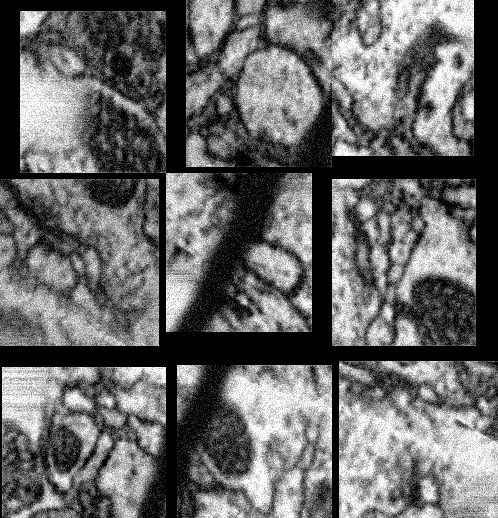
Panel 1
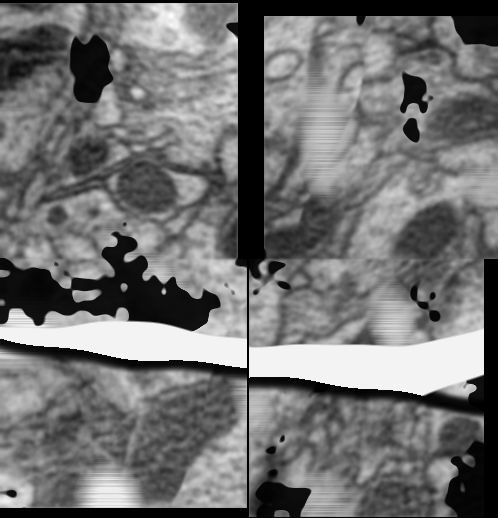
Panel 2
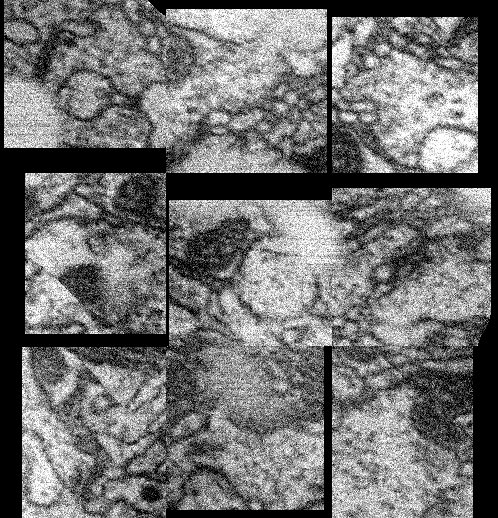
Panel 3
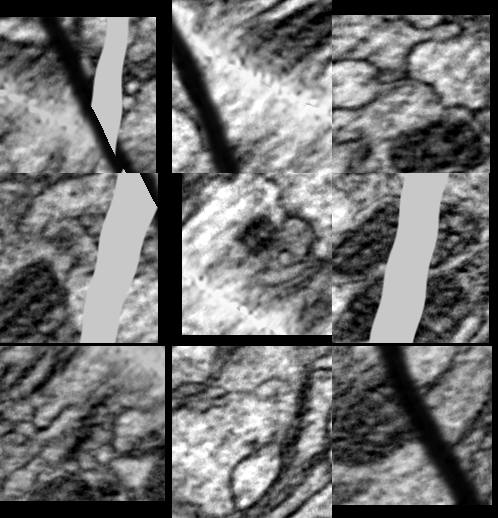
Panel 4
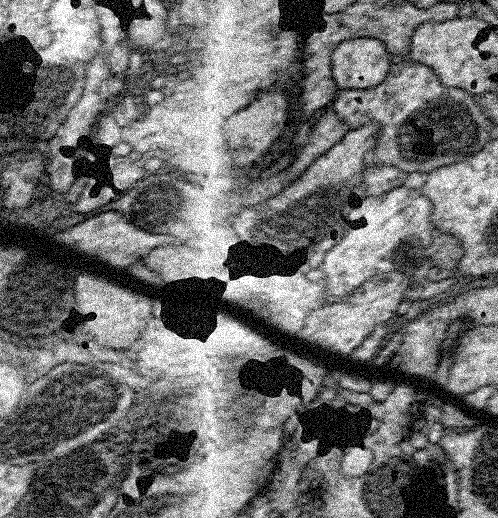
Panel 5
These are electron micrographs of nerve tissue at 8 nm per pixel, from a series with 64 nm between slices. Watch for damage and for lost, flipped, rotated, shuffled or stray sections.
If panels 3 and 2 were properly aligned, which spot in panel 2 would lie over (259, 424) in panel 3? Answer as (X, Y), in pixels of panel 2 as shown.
(162, 493)

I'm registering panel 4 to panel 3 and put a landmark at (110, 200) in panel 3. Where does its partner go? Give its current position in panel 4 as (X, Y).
(388, 169)

